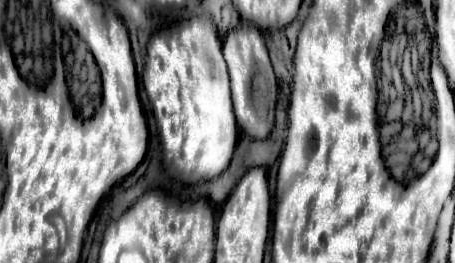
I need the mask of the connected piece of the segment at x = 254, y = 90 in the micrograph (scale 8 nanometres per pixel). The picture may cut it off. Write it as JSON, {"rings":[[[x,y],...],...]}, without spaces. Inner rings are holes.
{"rings":[[[239,26],[231,30],[223,42],[223,56],[231,78],[231,98],[237,118],[237,126],[243,134],[253,140],[269,136],[275,124],[275,102],[277,102],[277,78],[273,74],[265,40],[255,26]]]}

